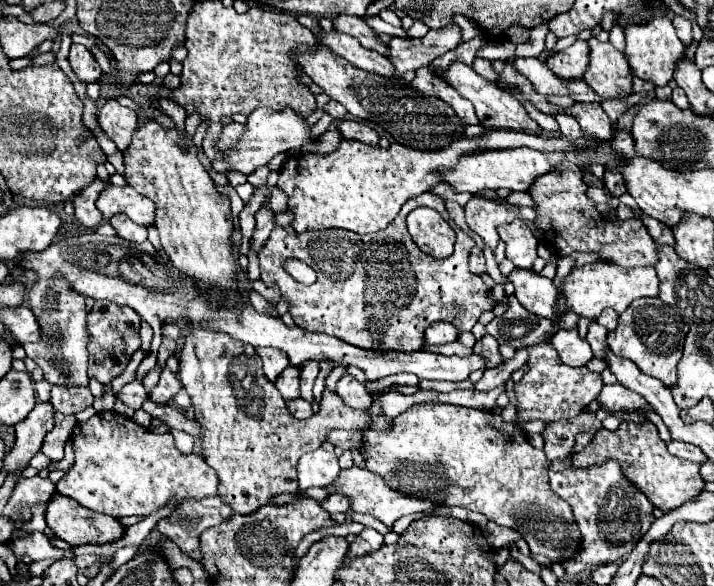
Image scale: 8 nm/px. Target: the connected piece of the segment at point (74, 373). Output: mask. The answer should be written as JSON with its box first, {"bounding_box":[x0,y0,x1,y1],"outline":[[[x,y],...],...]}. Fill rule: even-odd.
{"bounding_box":[23,276,91,386],"outline":[[[59,276],[49,280],[37,280],[27,292],[27,306],[35,314],[41,328],[41,342],[23,344],[27,356],[45,372],[45,380],[49,384],[87,386],[87,344],[91,342],[91,334],[87,330],[85,296],[75,292],[71,284],[63,276]]]}

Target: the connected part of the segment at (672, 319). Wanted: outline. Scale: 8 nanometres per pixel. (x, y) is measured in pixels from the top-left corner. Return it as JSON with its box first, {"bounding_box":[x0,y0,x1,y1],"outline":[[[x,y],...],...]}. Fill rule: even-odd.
{"bounding_box":[607,298,683,386],"outline":[[[641,298],[629,304],[619,316],[617,328],[607,334],[607,344],[613,354],[635,360],[643,372],[659,378],[665,386],[673,386],[677,382],[677,360],[681,358],[683,338],[683,320],[669,304],[661,298]]]}

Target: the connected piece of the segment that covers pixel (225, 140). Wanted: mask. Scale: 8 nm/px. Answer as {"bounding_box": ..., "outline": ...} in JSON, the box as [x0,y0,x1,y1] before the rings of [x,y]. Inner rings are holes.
{"bounding_box":[217,122,247,150],"outline":[[[237,122],[225,126],[225,128],[223,128],[223,134],[221,134],[219,142],[217,142],[217,148],[221,148],[221,150],[233,148],[233,146],[239,142],[239,138],[241,138],[241,134],[243,134],[245,130],[247,130],[247,126],[245,126],[245,124],[237,124]]]}

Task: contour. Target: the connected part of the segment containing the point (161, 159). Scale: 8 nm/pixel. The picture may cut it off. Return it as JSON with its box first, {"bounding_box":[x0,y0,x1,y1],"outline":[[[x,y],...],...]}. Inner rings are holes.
{"bounding_box":[123,120,247,308],"outline":[[[147,120],[133,132],[133,140],[123,154],[125,154],[125,174],[123,176],[125,176],[127,184],[157,204],[157,230],[161,236],[161,246],[163,246],[165,254],[169,256],[169,262],[193,280],[193,284],[197,288],[197,296],[209,308],[225,306],[229,296],[241,294],[243,298],[247,298],[247,292],[239,288],[239,276],[237,276],[239,266],[237,266],[237,256],[231,246],[231,234],[233,234],[233,226],[235,226],[231,202],[229,202],[229,196],[221,194],[215,188],[215,182],[209,178],[205,166],[201,164],[201,160],[197,156],[199,148],[195,146],[193,136],[189,136],[185,130],[179,130],[177,126],[163,128],[157,120]],[[181,140],[187,142],[187,148],[179,148]]]}

